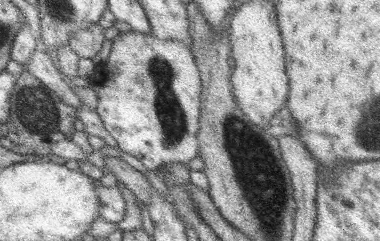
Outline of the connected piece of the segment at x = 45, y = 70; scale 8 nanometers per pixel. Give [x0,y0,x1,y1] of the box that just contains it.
[25,50,80,109]

